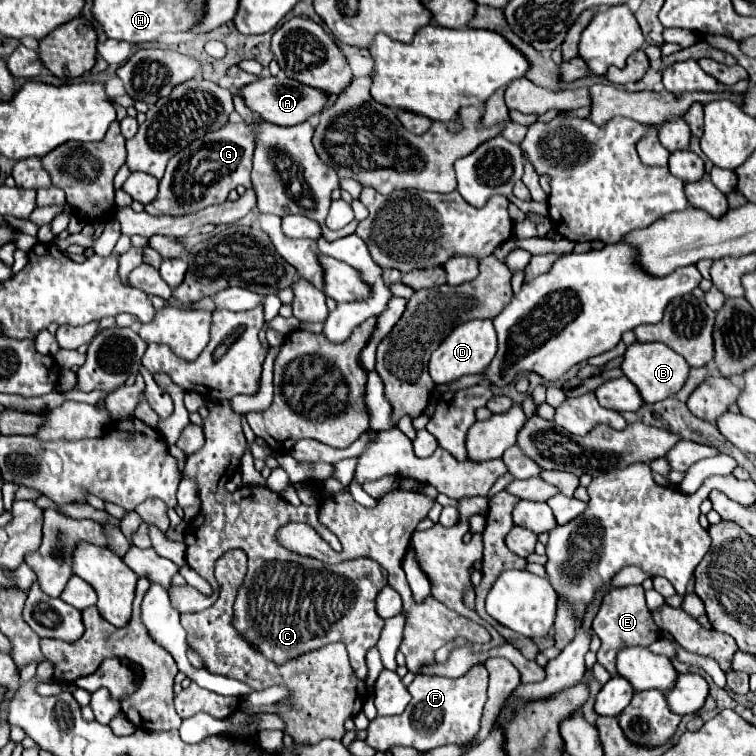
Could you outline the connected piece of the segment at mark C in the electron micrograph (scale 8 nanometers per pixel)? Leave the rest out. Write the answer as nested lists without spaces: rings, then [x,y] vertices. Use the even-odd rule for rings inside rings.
[[[229,400],[209,402],[207,408],[211,410],[209,418],[203,422],[207,442],[201,452],[187,458],[187,464],[181,470],[181,478],[197,482],[199,498],[203,502],[197,518],[193,518],[185,528],[187,564],[211,584],[215,594],[215,560],[231,548],[245,550],[249,570],[247,580],[243,580],[237,590],[233,628],[275,664],[285,664],[327,644],[341,642],[349,650],[355,674],[361,680],[367,680],[365,654],[377,644],[385,622],[375,610],[375,598],[377,592],[387,586],[387,572],[369,558],[345,560],[331,566],[283,548],[277,540],[277,532],[287,522],[305,522],[313,526],[331,544],[331,548],[341,548],[341,542],[319,522],[317,504],[291,506],[277,492],[259,486],[241,486],[235,492],[229,492],[225,488],[233,466],[229,462],[229,442],[247,442],[241,428],[241,416],[233,412]]]

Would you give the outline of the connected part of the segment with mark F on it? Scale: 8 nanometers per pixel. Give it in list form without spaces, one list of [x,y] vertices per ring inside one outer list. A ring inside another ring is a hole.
[[[483,664],[473,666],[461,678],[443,678],[417,674],[409,684],[413,700],[403,714],[375,718],[367,728],[365,742],[375,750],[389,750],[393,746],[411,746],[417,750],[431,750],[445,744],[465,744],[479,732],[479,720],[483,704],[487,700],[487,668]]]

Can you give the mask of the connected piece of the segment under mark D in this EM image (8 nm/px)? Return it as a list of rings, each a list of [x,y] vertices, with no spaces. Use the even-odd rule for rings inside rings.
[[[469,320],[461,326],[457,326],[441,342],[441,346],[431,354],[429,374],[435,384],[449,384],[449,382],[459,380],[461,376],[483,372],[491,364],[495,354],[497,354],[497,332],[495,332],[491,320]]]

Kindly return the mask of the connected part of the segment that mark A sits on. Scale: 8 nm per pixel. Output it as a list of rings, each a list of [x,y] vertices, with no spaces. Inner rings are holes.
[[[265,76],[257,82],[247,84],[245,88],[241,88],[241,96],[245,98],[245,104],[255,110],[261,118],[279,126],[293,126],[303,120],[309,120],[313,114],[319,114],[329,102],[329,96],[325,96],[325,92],[321,92],[319,88],[311,88],[297,80],[275,76]]]

